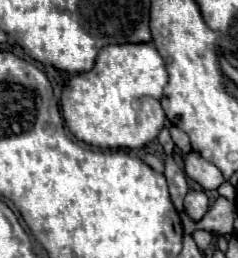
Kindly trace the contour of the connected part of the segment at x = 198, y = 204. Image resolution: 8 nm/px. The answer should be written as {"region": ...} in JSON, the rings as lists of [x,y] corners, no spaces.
{"region":[[[188,191],[184,197],[184,213],[192,219],[192,221],[200,221],[204,217],[204,213],[208,211],[208,197],[204,191]]]}

